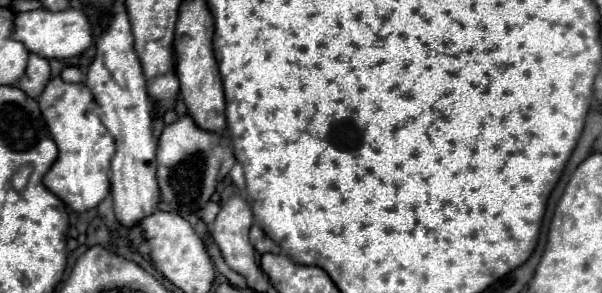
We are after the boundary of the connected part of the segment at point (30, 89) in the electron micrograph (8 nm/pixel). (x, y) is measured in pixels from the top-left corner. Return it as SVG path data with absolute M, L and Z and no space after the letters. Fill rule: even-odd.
M30 54L26 74L20 78L18 88L24 90L30 98L38 98L48 80L50 80L50 64L48 64L48 60L42 58L42 56Z

